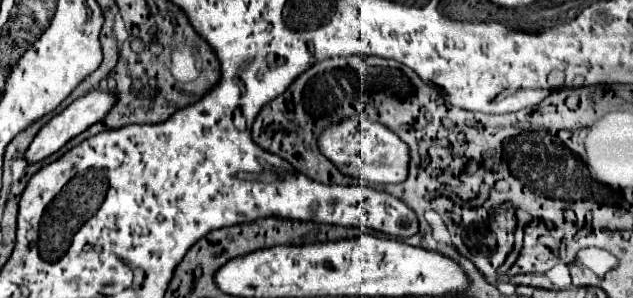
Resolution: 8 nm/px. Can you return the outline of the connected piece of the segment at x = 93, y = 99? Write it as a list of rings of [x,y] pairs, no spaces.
[[[92,91],[92,93],[88,93],[88,95],[84,95],[84,97],[80,97],[80,99],[76,99],[72,105],[68,105],[62,113],[58,113],[58,115],[54,115],[40,131],[38,131],[38,135],[34,137],[34,141],[32,141],[32,145],[28,147],[28,151],[26,151],[26,161],[28,163],[36,163],[36,161],[42,161],[42,159],[46,159],[48,155],[52,155],[52,153],[56,153],[66,141],[70,141],[72,137],[76,137],[76,135],[80,135],[82,131],[86,131],[90,125],[94,125],[96,121],[102,121],[104,119],[104,115],[112,109],[112,105],[114,105],[114,95],[112,93],[104,93],[104,91]]]

